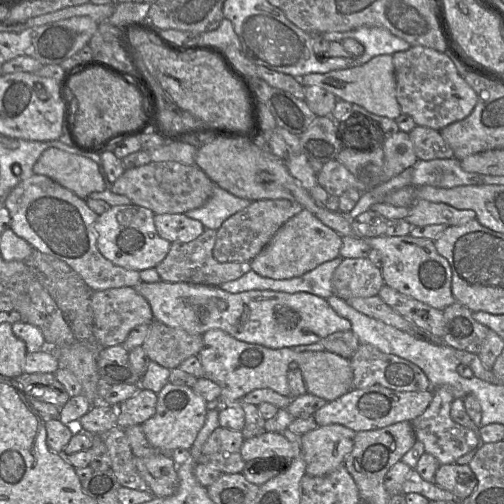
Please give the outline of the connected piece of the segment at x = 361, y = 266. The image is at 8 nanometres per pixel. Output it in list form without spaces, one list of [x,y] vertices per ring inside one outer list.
[[[345,258],[332,274],[333,295],[343,300],[378,295],[383,285],[380,269],[368,258]]]

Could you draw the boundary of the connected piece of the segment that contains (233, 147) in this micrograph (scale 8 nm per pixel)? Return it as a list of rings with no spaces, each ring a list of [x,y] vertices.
[[[210,138],[207,143],[198,147],[195,155],[198,166],[210,180],[236,197],[250,201],[287,199],[299,203],[303,209],[309,210],[324,225],[339,235],[355,236],[351,227],[351,219],[347,214],[330,211],[317,204],[307,191],[287,170],[286,166],[273,156],[263,145],[243,138]]]

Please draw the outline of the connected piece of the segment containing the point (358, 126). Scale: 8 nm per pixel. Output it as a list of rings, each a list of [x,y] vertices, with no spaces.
[[[360,113],[337,122],[342,147],[371,151],[382,147],[386,136],[380,124]]]

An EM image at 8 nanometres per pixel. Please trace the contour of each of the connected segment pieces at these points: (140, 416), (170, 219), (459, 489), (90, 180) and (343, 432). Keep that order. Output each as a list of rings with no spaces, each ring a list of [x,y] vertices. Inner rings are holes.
[[[140,389],[136,395],[117,407],[117,427],[126,429],[142,425],[156,412],[157,394],[151,390]]]
[[[184,213],[155,214],[154,224],[159,236],[171,243],[191,242],[205,230],[200,221],[191,219]]]
[[[441,464],[436,473],[434,483],[451,492],[458,501],[466,501],[477,486],[477,478],[469,465]]]
[[[57,148],[43,151],[33,166],[33,173],[51,178],[82,199],[105,189],[96,162],[83,155],[67,153]]]
[[[340,425],[318,426],[302,435],[302,457],[306,474],[325,475],[343,464],[351,452],[355,431]]]

